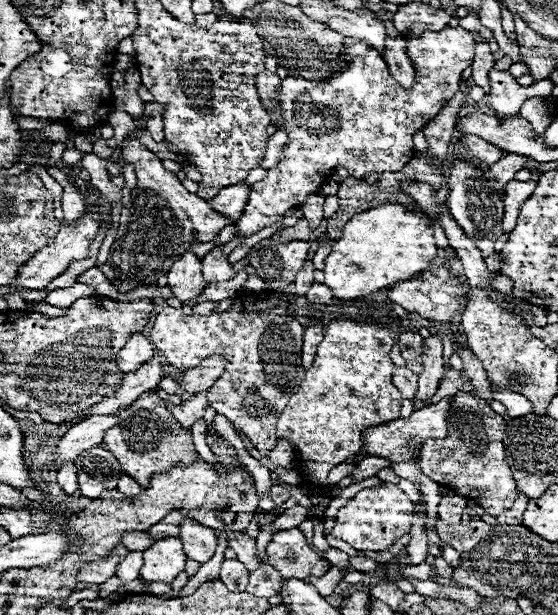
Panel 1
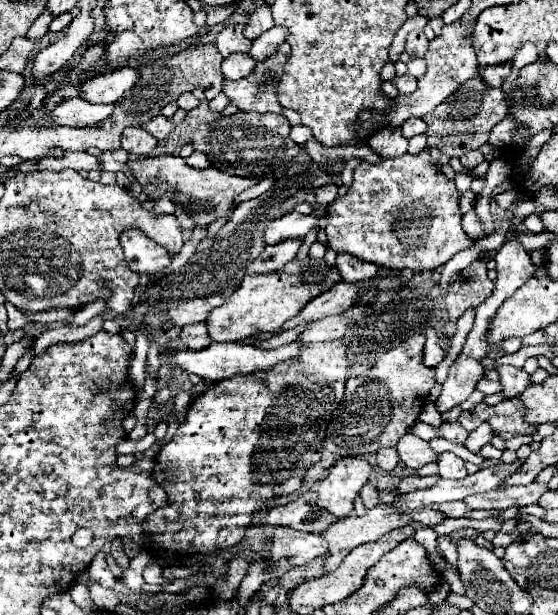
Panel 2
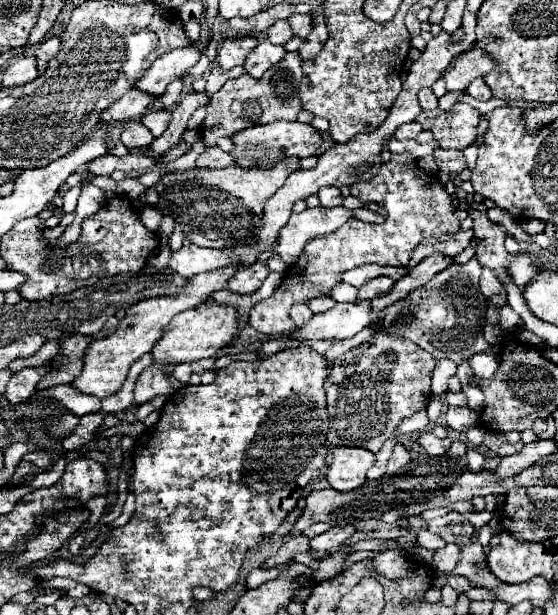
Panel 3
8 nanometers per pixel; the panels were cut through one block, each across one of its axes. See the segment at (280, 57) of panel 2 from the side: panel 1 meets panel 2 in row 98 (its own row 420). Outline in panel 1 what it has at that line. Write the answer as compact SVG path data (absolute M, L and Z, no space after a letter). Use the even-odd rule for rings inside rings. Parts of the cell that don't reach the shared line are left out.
M276 290L238 294L222 314L184 316L182 310L166 306L156 316L150 332L152 344L162 352L168 364L178 370L190 370L212 354L224 358L224 372L208 390L208 402L218 414L224 414L234 428L246 432L254 448L264 456L276 446L276 422L280 412L286 408L290 396L300 390L304 380L300 358L302 336L304 326L290 312L288 296ZM268 298L280 302L270 306Z

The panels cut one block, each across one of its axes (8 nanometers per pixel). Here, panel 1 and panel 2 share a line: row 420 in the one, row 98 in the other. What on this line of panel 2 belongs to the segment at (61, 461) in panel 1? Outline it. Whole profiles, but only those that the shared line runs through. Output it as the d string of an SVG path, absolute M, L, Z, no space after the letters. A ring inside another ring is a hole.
M120 68L108 74L100 74L80 86L80 98L92 104L116 102L126 90L134 86L138 78L136 68Z

